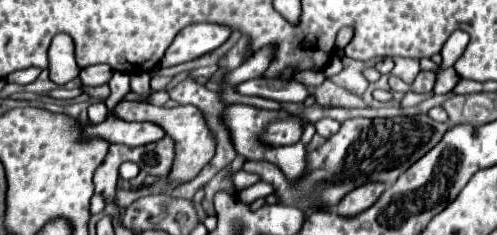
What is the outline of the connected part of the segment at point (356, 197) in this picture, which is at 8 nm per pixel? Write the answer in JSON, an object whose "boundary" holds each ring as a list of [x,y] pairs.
{"boundary":[[[378,182],[362,184],[362,186],[354,188],[354,192],[348,192],[344,196],[344,200],[336,206],[336,212],[340,216],[356,216],[356,214],[360,214],[380,198],[384,188],[386,188],[386,184],[378,184]]]}

